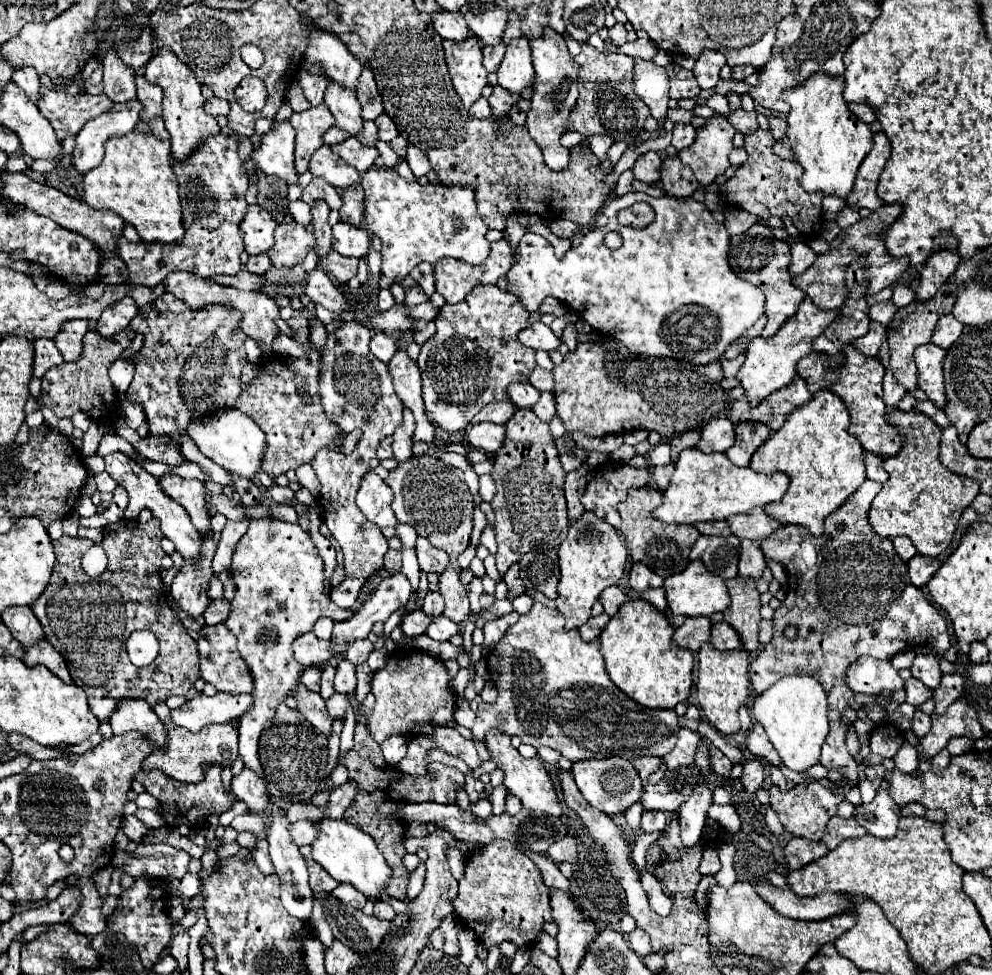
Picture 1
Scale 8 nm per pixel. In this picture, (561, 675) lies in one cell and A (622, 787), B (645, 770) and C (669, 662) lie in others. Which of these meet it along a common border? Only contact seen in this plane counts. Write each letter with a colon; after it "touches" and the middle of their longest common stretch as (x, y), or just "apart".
A: touches (604, 758)
B: touches (645, 756)
C: touches (620, 689)

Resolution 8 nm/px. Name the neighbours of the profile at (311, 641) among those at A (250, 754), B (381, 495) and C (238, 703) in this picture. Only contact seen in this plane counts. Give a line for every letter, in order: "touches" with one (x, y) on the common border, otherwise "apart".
A: touches (293, 650)
B: apart
C: apart

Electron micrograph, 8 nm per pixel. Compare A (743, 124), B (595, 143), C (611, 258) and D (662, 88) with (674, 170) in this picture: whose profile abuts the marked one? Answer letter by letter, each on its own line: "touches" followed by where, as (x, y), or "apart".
A: apart
B: apart
C: touches (677, 197)
D: apart

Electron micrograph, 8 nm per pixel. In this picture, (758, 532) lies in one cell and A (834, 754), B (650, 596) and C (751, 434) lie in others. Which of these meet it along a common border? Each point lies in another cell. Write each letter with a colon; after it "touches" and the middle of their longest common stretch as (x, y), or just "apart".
A: touches (770, 534)
B: apart
C: apart

